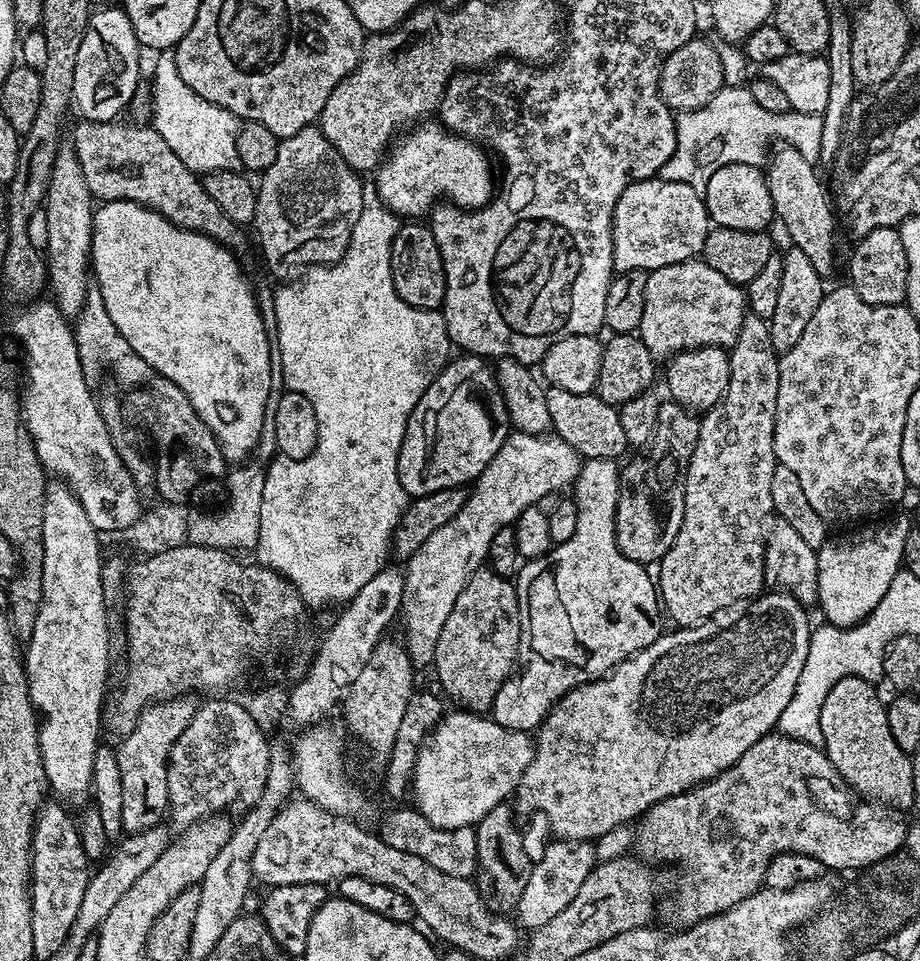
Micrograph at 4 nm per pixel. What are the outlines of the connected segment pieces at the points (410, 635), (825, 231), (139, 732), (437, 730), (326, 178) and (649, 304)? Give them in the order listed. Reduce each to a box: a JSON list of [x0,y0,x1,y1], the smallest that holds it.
[[400,431,582,670],[766,146,838,262],[116,695,198,824],[414,711,534,830],[254,126,365,278],[638,258,745,358]]

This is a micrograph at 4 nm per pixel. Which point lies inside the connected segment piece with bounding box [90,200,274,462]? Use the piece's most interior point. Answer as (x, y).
(180, 299)

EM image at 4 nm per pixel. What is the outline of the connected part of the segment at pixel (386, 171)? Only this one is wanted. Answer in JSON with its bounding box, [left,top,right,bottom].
[374,122,494,218]

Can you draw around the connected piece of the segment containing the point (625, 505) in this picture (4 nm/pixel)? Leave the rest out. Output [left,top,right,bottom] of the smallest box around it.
[616,456,684,566]

